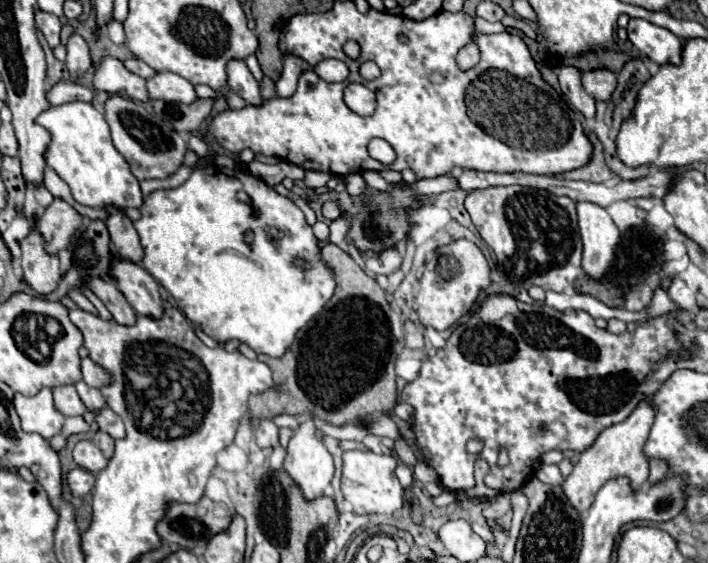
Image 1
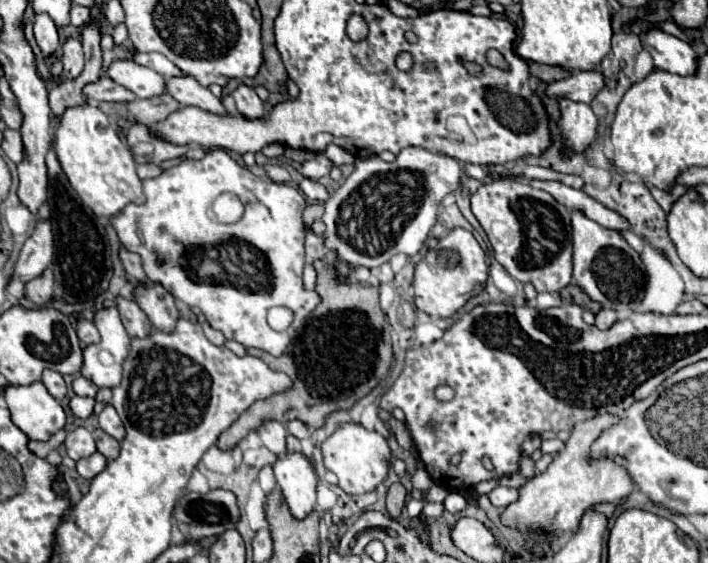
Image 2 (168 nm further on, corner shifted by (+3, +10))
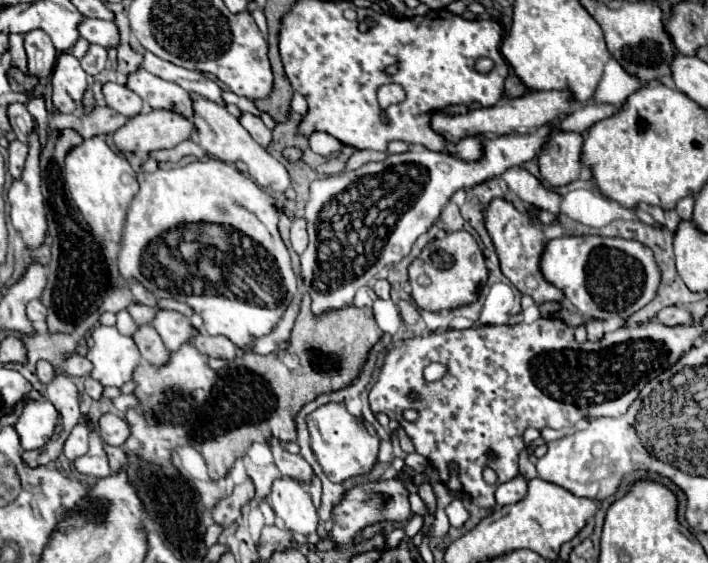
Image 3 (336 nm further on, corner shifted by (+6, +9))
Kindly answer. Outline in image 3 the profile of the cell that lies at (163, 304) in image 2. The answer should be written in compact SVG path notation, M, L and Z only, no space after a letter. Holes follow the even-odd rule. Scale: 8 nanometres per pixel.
M158 310L158 316L152 320L152 326L160 334L162 342L170 352L178 350L186 342L192 342L194 338L194 328L190 320L178 312Z

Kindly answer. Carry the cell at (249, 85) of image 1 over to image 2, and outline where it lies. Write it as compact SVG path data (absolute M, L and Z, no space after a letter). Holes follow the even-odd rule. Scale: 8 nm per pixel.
M239 85L235 91L233 91L233 97L235 97L235 103L237 103L237 111L249 119L259 119L265 115L265 107L263 107L263 101L259 99L259 95L255 93L253 87L249 85Z

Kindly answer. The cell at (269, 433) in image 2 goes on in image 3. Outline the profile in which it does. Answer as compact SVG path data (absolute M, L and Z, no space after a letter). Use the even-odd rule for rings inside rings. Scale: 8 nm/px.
M274 438L270 440L270 448L272 448L274 462L276 462L278 470L280 470L284 476L302 482L304 486L310 486L314 472L312 472L310 464L308 464L302 456L294 456L294 454L286 452L286 450L282 448L282 444L280 444L278 440L274 440Z

